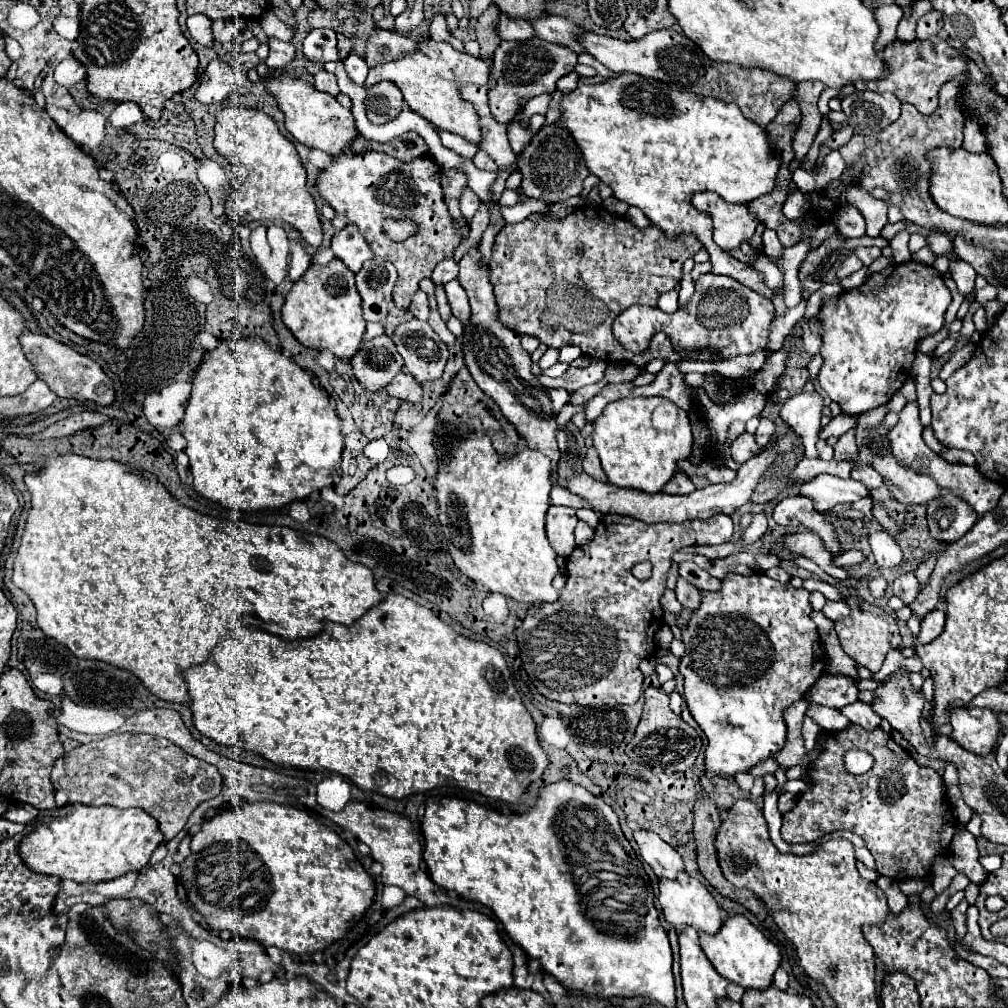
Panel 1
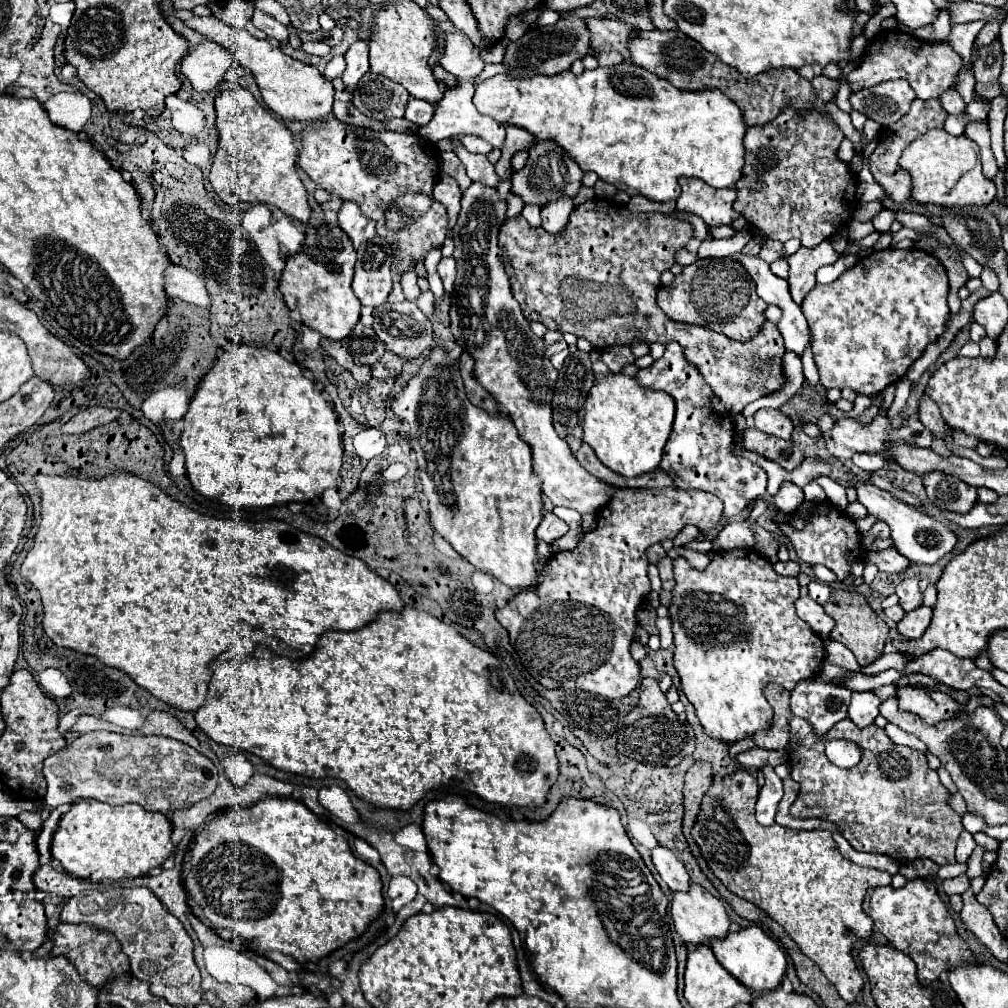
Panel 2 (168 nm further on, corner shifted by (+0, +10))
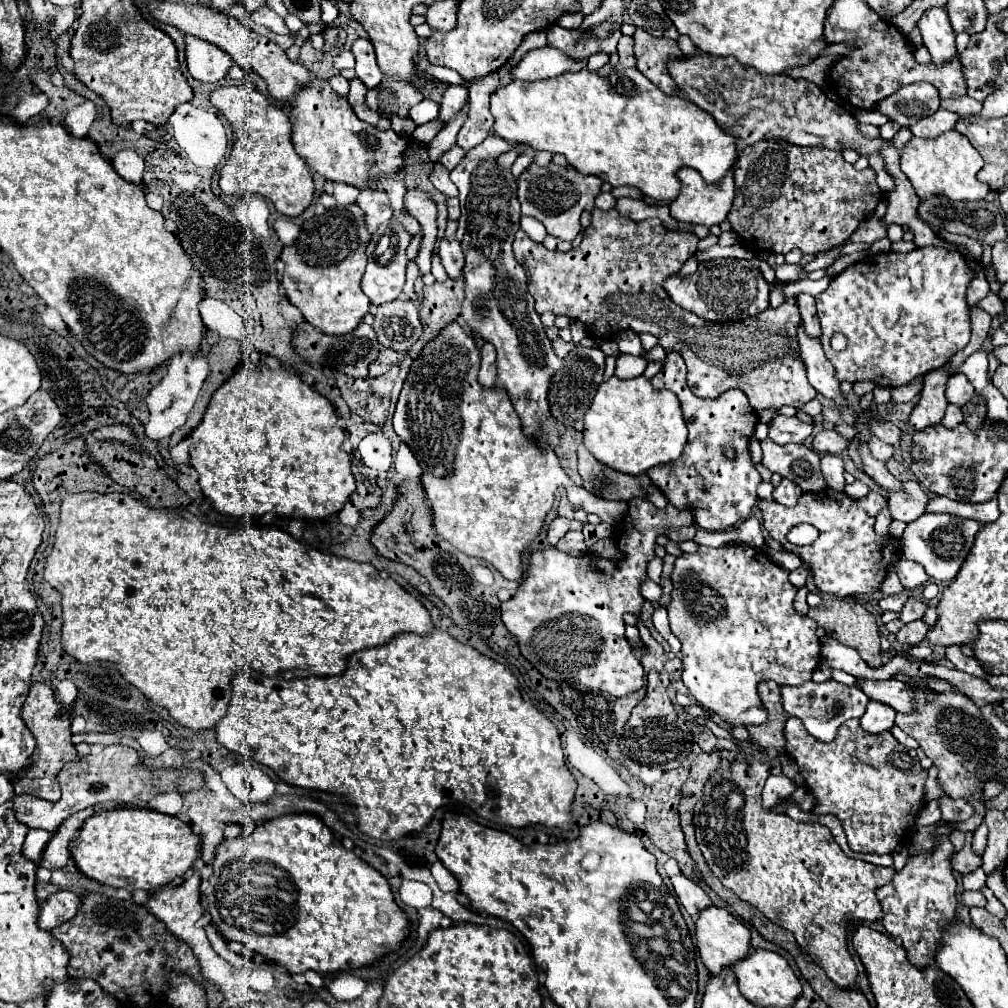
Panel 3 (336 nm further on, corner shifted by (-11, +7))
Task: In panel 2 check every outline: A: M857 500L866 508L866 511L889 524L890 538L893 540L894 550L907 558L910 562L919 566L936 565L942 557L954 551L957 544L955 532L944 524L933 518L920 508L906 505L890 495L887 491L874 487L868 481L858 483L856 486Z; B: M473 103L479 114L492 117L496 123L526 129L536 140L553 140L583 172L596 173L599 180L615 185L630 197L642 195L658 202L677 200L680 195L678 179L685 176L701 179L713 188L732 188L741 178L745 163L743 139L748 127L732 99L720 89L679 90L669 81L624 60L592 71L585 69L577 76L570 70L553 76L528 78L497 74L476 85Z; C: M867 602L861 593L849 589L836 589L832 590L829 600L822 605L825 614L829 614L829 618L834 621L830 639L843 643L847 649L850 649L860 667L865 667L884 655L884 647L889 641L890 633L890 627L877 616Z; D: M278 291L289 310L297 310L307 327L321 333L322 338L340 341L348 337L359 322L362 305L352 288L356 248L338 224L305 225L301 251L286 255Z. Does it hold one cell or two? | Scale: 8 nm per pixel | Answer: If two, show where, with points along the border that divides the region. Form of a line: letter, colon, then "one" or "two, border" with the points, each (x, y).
A: one
B: one
C: one
D: one

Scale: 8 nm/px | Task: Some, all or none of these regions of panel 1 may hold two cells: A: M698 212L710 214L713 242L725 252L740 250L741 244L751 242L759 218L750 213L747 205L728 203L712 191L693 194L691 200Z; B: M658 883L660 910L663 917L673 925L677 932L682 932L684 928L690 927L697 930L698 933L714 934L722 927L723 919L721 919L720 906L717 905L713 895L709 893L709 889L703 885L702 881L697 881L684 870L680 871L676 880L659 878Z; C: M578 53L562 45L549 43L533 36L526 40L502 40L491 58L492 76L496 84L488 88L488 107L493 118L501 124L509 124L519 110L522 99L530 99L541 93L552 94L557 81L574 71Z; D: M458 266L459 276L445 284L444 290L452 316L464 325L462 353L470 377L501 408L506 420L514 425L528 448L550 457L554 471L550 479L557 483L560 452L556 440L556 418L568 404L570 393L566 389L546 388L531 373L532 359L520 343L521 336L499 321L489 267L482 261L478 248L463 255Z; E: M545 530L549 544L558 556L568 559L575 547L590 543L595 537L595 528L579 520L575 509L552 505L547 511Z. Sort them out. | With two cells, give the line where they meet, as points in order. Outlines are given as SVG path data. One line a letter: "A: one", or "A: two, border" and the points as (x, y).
A: one
B: one
C: one
D: two, border (457, 278), (460, 286), (465, 291), (471, 312), (469, 323), (464, 326)
E: two, border (580, 520), (573, 530), (574, 541), (578, 545)

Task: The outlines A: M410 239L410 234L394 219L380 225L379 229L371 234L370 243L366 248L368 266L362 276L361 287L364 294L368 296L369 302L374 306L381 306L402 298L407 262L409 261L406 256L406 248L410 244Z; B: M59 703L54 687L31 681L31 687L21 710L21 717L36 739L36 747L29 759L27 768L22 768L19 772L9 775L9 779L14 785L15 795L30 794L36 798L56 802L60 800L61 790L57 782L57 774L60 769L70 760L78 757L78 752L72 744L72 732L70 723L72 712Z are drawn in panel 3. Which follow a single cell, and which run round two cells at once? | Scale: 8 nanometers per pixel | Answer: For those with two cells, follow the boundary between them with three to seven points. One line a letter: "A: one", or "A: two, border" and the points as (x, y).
A: one
B: one

